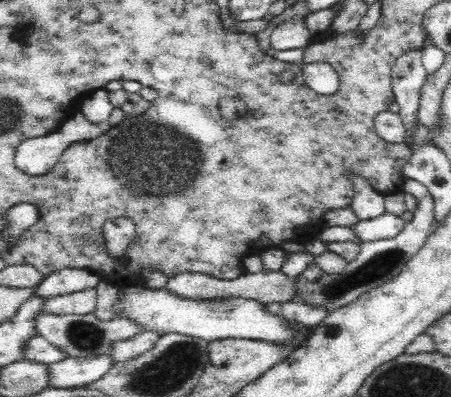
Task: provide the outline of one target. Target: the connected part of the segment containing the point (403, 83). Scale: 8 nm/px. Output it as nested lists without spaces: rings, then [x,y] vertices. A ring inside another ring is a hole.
[[[425,33],[424,45],[420,49],[402,54],[398,59],[397,68],[392,71],[391,84],[395,102],[399,105],[398,114],[406,128],[404,143],[410,150],[414,150],[416,147],[414,134],[417,125],[420,124],[418,110],[421,89],[428,77],[422,64],[421,51],[432,45],[432,38]]]

